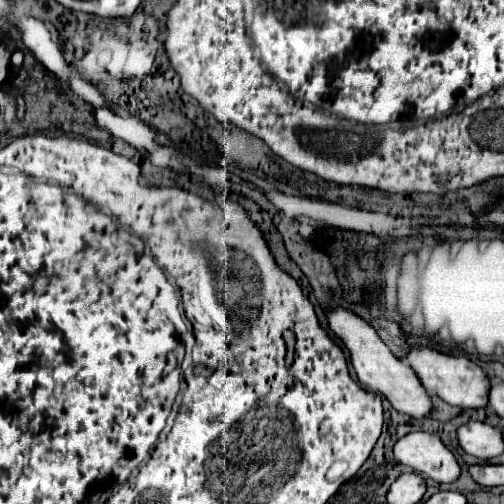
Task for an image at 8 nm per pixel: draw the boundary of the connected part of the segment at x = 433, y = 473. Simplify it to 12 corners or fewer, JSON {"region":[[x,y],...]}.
{"region":[[415,431],[395,443],[397,463],[437,483],[461,471],[435,433]]}

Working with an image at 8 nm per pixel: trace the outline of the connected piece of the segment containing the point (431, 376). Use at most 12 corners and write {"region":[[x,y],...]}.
{"region":[[413,345],[407,363],[459,409],[487,405],[485,371],[465,355]]}

